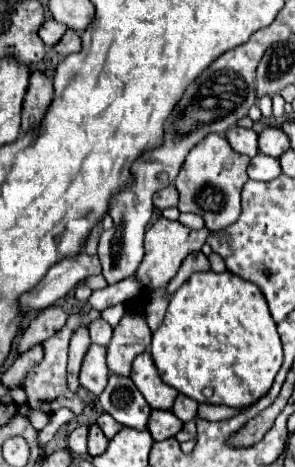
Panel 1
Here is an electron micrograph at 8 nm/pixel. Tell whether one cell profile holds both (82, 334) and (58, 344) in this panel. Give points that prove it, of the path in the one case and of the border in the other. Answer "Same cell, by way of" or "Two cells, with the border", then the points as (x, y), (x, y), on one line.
Two cells, with the border (76, 393), (72, 392), (67, 385), (67, 363), (69, 358), (69, 345), (71, 344), (71, 339), (74, 335), (74, 332), (78, 328), (88, 327)

